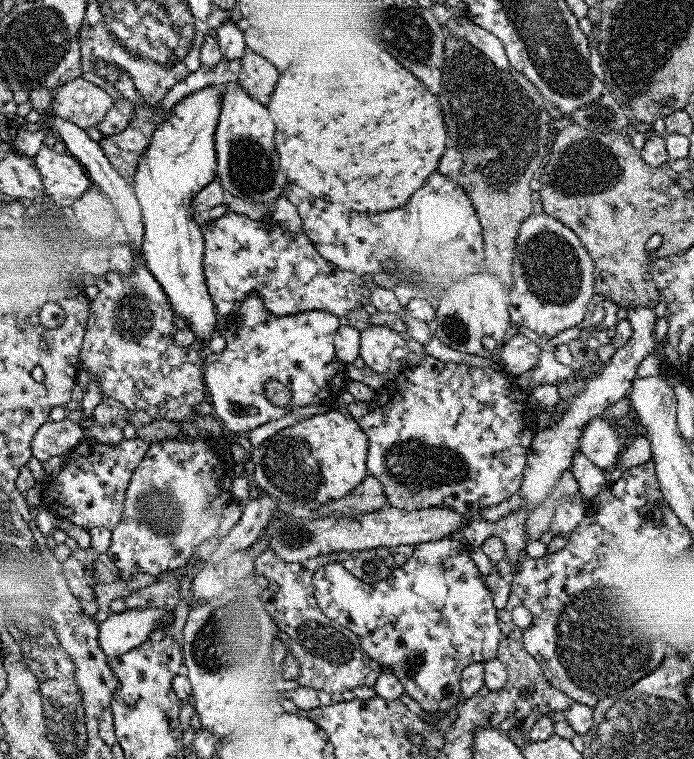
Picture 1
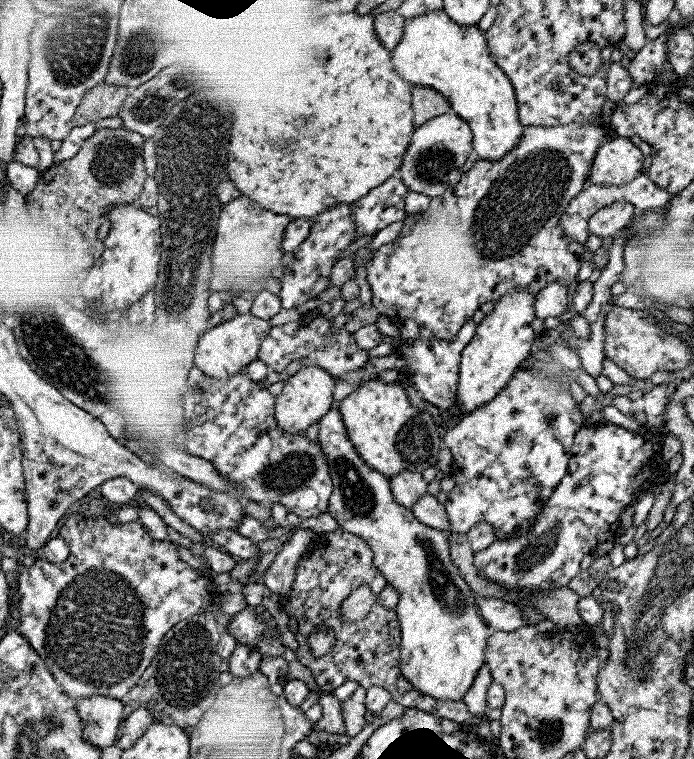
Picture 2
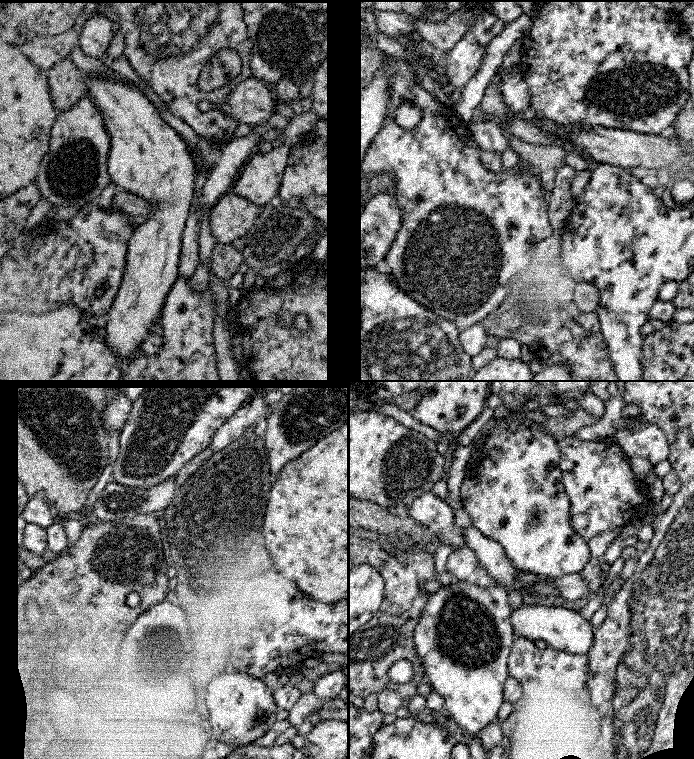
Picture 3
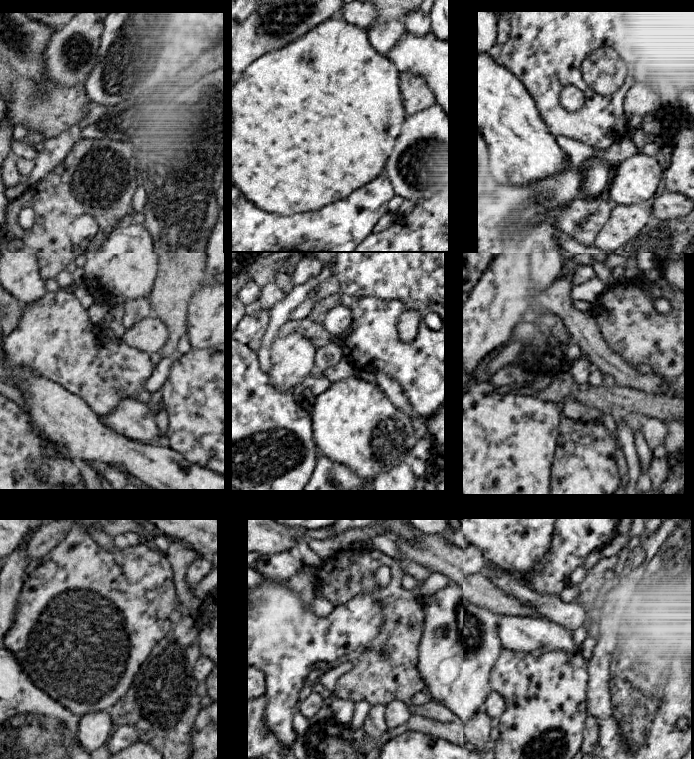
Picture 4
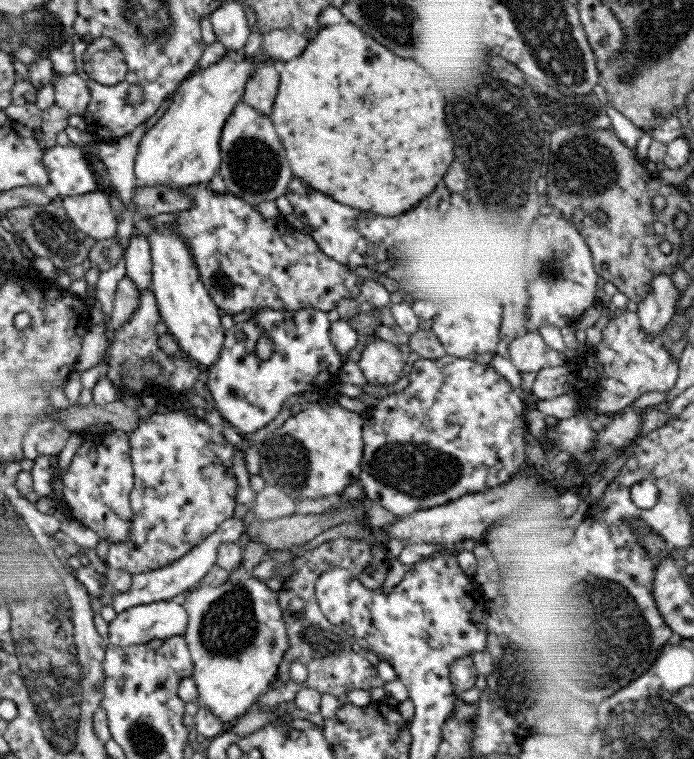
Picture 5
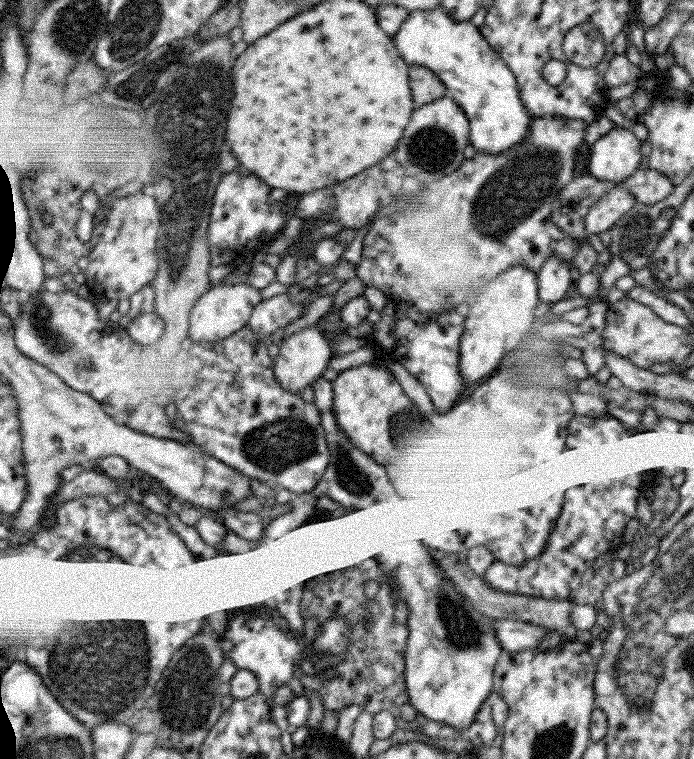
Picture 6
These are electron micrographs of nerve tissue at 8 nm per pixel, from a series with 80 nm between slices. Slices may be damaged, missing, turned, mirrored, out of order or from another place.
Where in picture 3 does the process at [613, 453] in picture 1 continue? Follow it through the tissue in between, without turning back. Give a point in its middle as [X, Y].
[463, 60]

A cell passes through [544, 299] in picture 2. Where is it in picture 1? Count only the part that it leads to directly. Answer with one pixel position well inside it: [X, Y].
[90, 153]

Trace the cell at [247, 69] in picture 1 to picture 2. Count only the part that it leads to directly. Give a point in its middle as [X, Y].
[426, 104]

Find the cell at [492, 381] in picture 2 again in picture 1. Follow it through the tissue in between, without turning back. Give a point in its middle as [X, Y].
[181, 159]

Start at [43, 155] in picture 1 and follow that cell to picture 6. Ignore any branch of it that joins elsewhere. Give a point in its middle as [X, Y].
[614, 158]

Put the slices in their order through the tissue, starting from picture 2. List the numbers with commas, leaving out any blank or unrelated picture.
2, 6, 4, 5, 3, 1

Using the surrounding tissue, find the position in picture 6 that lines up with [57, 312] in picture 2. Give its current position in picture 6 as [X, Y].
[54, 299]

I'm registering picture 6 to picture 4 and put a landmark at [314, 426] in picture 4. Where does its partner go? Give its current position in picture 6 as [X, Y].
[328, 416]

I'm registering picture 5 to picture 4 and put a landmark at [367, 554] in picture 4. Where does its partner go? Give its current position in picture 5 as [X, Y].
[342, 541]

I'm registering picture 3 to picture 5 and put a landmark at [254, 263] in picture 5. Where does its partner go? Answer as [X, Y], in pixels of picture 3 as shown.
[72, 266]

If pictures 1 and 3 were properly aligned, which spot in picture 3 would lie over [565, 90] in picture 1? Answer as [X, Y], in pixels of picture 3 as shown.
[146, 478]

